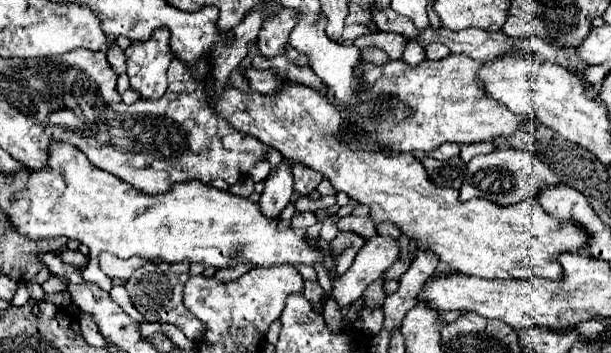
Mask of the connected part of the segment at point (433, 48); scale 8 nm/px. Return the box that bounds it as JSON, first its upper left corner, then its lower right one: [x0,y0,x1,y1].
[426,42,450,60]

